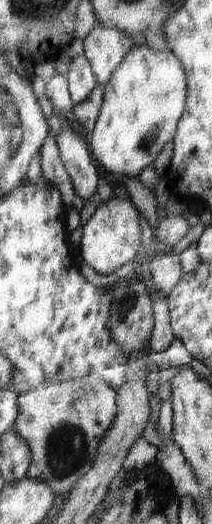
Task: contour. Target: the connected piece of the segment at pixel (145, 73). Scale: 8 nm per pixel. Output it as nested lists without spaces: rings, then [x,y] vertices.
[[[147,43],[135,45],[126,56],[126,60],[114,72],[111,81],[105,87],[105,102],[95,129],[88,137],[93,157],[100,170],[109,176],[133,177],[140,176],[144,168],[157,163],[158,154],[165,148],[167,142],[173,142],[178,130],[179,122],[187,110],[189,84],[185,67],[179,57],[170,47],[157,51],[149,48]]]

